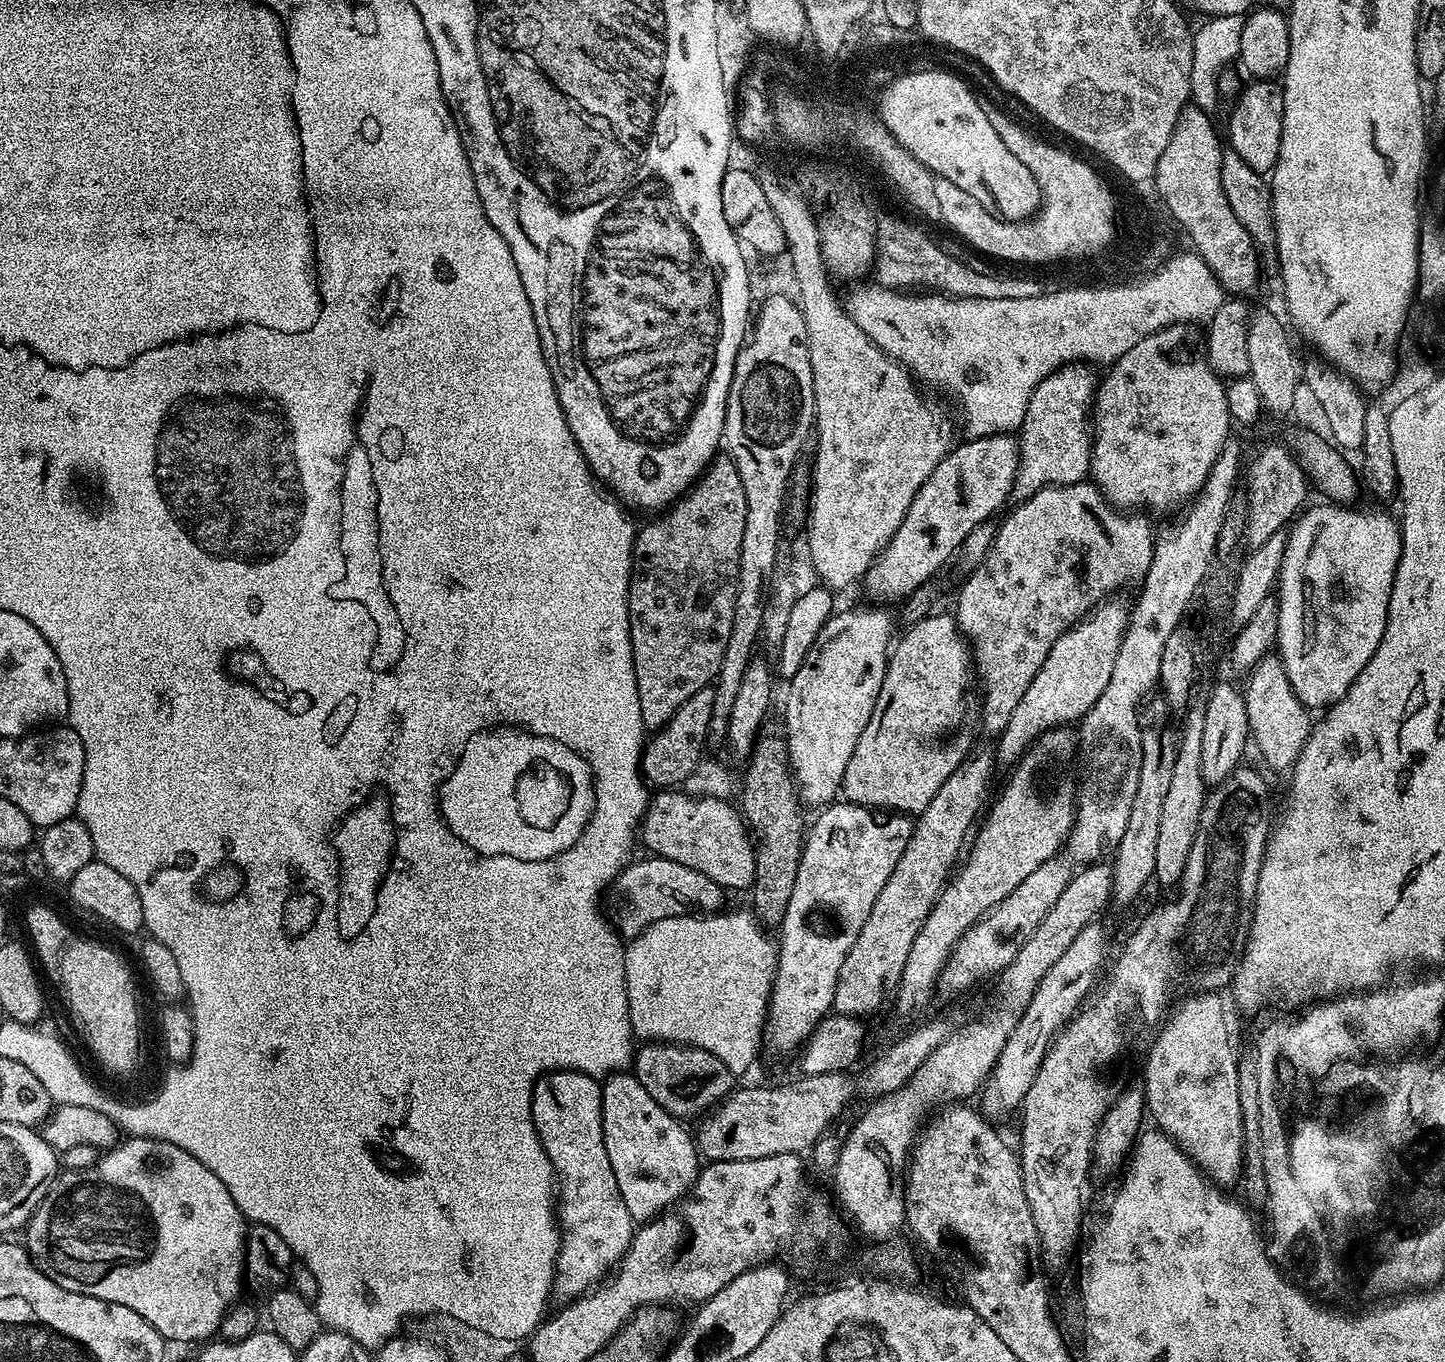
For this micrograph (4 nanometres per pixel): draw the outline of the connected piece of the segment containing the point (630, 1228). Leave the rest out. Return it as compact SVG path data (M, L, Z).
M546 1072L536 1081L532 1091L534 1136L552 1163L554 1184L558 1189L560 1253L556 1255L554 1292L568 1296L564 1298L582 1296L601 1283L620 1263L634 1235L634 1221L630 1210L626 1210L626 1202L622 1202L622 1194L618 1194L618 1182L602 1138L601 1091L601 1081L586 1072Z

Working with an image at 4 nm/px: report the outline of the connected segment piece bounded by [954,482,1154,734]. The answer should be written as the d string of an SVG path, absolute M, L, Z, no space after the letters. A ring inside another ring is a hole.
M1092 482L1049 486L1034 493L1030 499L1019 501L1015 507L1016 509L1004 521L999 521L996 537L992 539L990 550L982 558L982 562L967 573L968 577L965 578L964 585L961 586L960 593L956 596L956 612L954 611L956 626L970 645L975 675L977 677L980 675L980 684L984 687L982 728L983 731L985 728L992 734L998 734L1004 729L1006 722L1010 722L1010 714L1014 714L1014 706L1018 706L1022 694L1026 694L1026 686L1030 686L1030 682L1034 682L1034 674L1038 674L1038 670L1042 670L1042 662L1046 662L1046 654L1050 654L1050 646L1054 646L1054 642L1058 642L1061 634L1080 623L1097 604L1103 604L1113 594L1119 593L1116 592L1119 588L1143 581L1145 574L1150 570L1154 547L1154 527L1152 528L1148 522L1149 517L1144 514L1129 514L1127 511L1113 508Z

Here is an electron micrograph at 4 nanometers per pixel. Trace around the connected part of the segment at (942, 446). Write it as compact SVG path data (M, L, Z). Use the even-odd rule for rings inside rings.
M800 268L804 276L794 284L795 291L800 292L798 303L806 322L806 334L808 335L808 353L810 354L810 366L812 367L812 385L814 386L814 398L816 399L816 418L814 421L814 442L816 438L816 461L812 464L812 501L808 504L808 552L807 559L812 560L819 583L829 590L836 588L848 588L852 583L859 581L864 573L872 565L876 555L888 544L888 540L902 526L902 518L906 518L906 510L910 510L910 502L918 494L918 490L930 478L934 466L942 462L944 457L952 451L954 439L948 424L944 421L944 412L932 400L927 400L918 387L917 381L911 372L900 367L895 360L888 359L879 346L865 334L848 317L847 311L836 301L831 288L826 284L826 272L816 272L816 268Z

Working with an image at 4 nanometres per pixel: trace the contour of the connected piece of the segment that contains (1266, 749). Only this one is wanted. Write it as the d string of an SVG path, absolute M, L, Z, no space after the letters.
M1266 654L1247 673L1248 688L1243 689L1246 702L1246 718L1248 730L1254 744L1260 747L1264 756L1272 756L1272 764L1276 768L1291 769L1296 758L1308 741L1308 734L1314 723L1309 709L1294 694L1290 682L1286 678L1286 670L1282 666L1279 655Z

